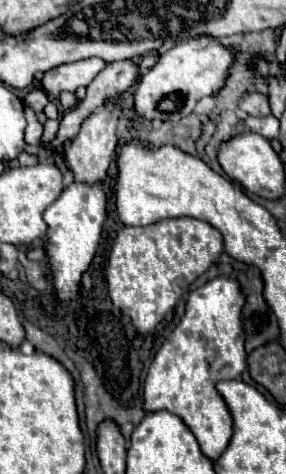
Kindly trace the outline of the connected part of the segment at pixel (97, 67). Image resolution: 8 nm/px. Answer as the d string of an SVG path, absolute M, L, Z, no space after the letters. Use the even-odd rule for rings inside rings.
M89 58L89 60L79 60L73 64L57 66L49 70L43 76L43 88L47 94L53 98L59 96L59 92L75 92L79 86L89 86L91 80L105 68L105 62L101 58Z

